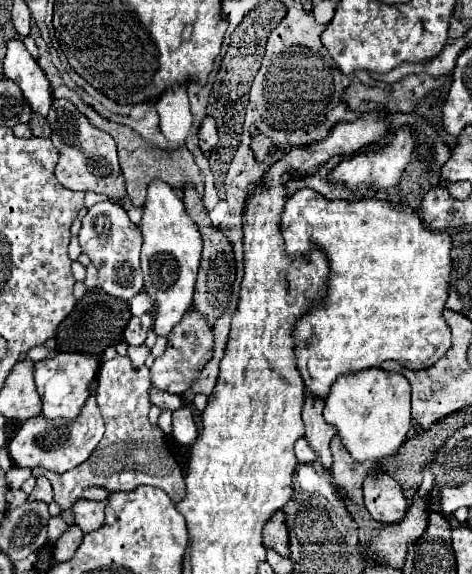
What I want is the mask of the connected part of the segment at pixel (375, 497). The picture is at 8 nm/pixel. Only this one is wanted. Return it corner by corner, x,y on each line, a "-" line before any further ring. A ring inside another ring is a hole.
385,472
367,476
363,482
365,508
369,514
385,524
393,524
403,520
407,512
407,500
403,496
403,488

